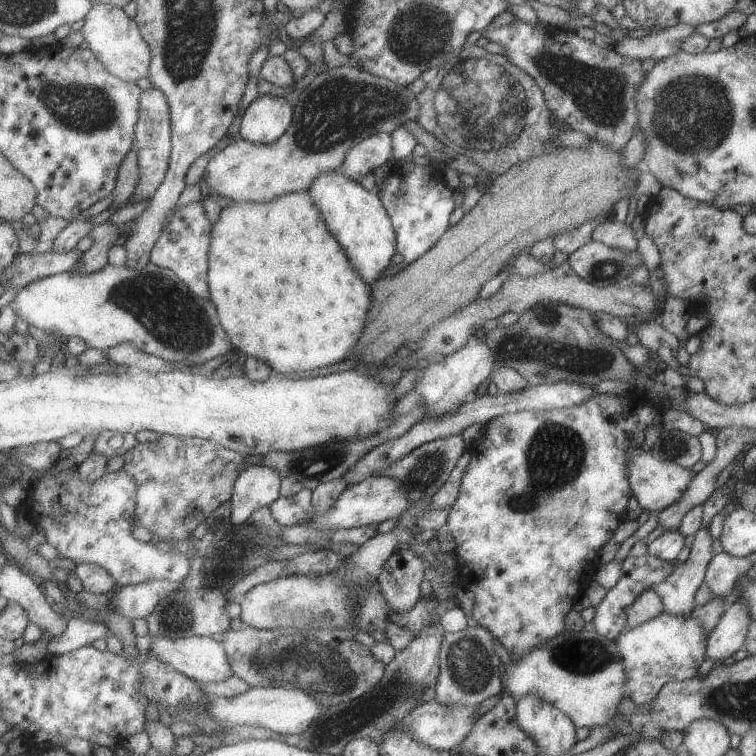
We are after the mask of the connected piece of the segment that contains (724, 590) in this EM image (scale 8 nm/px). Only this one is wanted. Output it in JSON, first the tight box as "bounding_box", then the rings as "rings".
{"bounding_box":[704,551,753,598],"rings":[[[722,551],[710,560],[704,576],[704,582],[711,592],[719,598],[730,594],[736,586],[736,580],[752,570],[753,562],[748,557],[735,557]]]}

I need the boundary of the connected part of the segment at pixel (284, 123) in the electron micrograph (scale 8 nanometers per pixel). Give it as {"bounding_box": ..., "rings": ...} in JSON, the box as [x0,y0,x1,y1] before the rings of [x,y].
{"bounding_box":[242,94,296,144],"rings":[[[264,94],[244,114],[242,137],[252,142],[274,144],[294,124],[296,106],[285,97]]]}

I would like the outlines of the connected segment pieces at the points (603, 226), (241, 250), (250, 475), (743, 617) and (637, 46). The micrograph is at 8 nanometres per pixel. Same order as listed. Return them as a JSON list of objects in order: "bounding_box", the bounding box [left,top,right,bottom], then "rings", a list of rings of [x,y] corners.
[{"bounding_box":[592,215,638,254],"rings":[[[612,215],[594,228],[592,238],[594,241],[608,244],[610,248],[622,250],[626,254],[630,254],[638,248],[637,239],[632,233],[632,227],[625,222],[615,220]]]},{"bounding_box":[210,190,372,375],"rings":[[[310,190],[300,192],[290,192],[284,194],[276,200],[270,202],[223,202],[219,219],[213,223],[214,240],[212,240],[212,250],[210,250],[210,288],[212,300],[219,308],[222,322],[230,334],[236,350],[243,350],[249,356],[258,356],[268,360],[277,375],[292,374],[292,372],[314,372],[318,368],[326,368],[332,364],[338,364],[346,360],[356,352],[356,346],[366,330],[366,322],[371,318],[372,304],[372,285],[368,284],[362,274],[354,268],[354,263],[350,260],[345,246],[336,238],[336,235],[329,229],[320,206],[314,202],[314,196]]]},{"bounding_box":[233,464,284,524],"rings":[[[266,464],[250,465],[250,468],[242,474],[238,479],[235,493],[233,496],[234,504],[234,518],[236,524],[243,524],[253,518],[253,515],[264,508],[264,506],[271,506],[279,498],[283,497],[284,476],[280,474],[278,469],[272,468]]]},{"bounding_box":[705,601,753,663],"rings":[[[736,601],[730,605],[728,610],[720,617],[714,630],[709,634],[705,658],[712,660],[714,663],[722,663],[743,654],[746,634],[748,632],[749,624],[752,621],[753,618],[750,618],[750,610],[748,610],[748,606],[746,606],[744,602]]]},{"bounding_box":[613,23,696,60],"rings":[[[680,23],[660,32],[652,32],[644,38],[623,38],[613,46],[618,54],[632,60],[666,60],[674,54],[680,54],[683,51],[682,42],[696,33],[696,26]]]}]

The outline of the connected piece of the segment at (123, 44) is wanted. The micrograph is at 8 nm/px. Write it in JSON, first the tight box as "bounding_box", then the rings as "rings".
{"bounding_box":[82,5,154,82],"rings":[[[95,5],[85,19],[82,33],[85,37],[83,45],[94,50],[98,58],[104,62],[104,66],[116,76],[130,82],[140,82],[142,78],[150,77],[154,52],[148,40],[144,38],[136,19],[130,18],[126,10],[112,5]]]}

